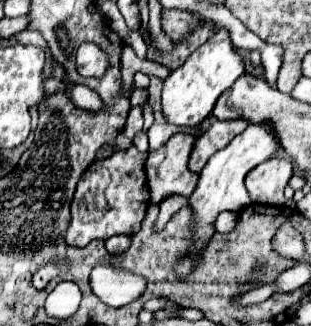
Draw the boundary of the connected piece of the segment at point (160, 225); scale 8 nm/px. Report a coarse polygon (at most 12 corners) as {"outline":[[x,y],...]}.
{"outline":[[169,196],[159,204],[161,212],[155,230],[161,232],[165,224],[187,198]]}

